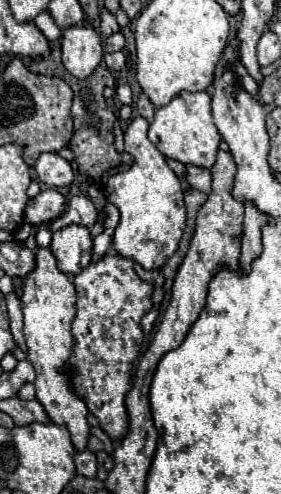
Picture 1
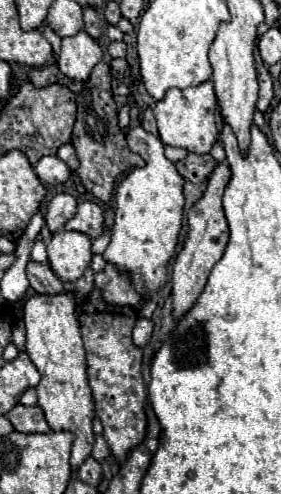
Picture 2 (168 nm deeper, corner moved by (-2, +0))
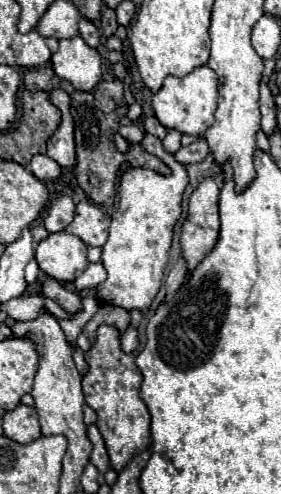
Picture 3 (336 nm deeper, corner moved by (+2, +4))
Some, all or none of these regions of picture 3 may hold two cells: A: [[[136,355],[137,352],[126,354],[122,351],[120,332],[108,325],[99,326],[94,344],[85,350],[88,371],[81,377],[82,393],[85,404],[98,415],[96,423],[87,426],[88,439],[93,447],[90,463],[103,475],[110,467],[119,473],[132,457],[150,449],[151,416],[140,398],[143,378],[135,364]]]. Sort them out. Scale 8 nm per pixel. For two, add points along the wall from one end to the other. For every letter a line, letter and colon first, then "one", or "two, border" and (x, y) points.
A: two, border (95, 423), (103, 439), (111, 466)

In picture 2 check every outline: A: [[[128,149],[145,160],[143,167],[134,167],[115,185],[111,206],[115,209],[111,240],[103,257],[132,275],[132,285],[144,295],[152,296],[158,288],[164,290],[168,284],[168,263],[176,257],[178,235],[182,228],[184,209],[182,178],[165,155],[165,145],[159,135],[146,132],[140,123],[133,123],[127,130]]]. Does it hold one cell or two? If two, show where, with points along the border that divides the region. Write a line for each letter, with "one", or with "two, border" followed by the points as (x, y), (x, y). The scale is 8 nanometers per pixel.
A: one

